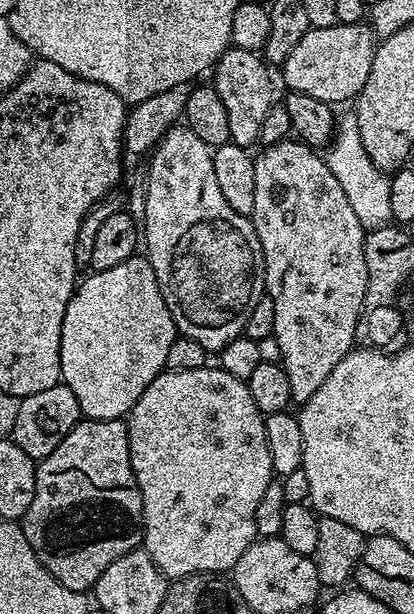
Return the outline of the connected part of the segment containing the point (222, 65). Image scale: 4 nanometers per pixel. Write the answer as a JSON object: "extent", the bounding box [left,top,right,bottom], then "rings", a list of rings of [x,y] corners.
{"extent":[213,46,277,149],"rings":[[[231,46],[219,57],[213,69],[213,86],[225,102],[225,114],[229,114],[230,143],[250,149],[259,144],[261,122],[265,114],[277,103],[275,84],[271,81],[272,69],[259,52],[250,52]]]}

